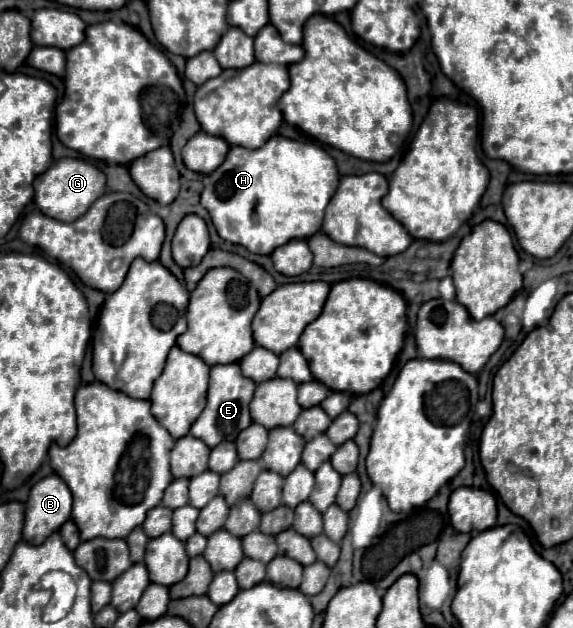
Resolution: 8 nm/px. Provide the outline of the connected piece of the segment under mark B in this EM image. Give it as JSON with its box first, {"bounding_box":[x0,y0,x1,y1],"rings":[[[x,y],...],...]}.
{"bounding_box":[23,475,71,545],"rings":[[[49,475],[31,487],[23,541],[29,545],[41,545],[67,519],[71,519],[71,491],[59,475]]]}

